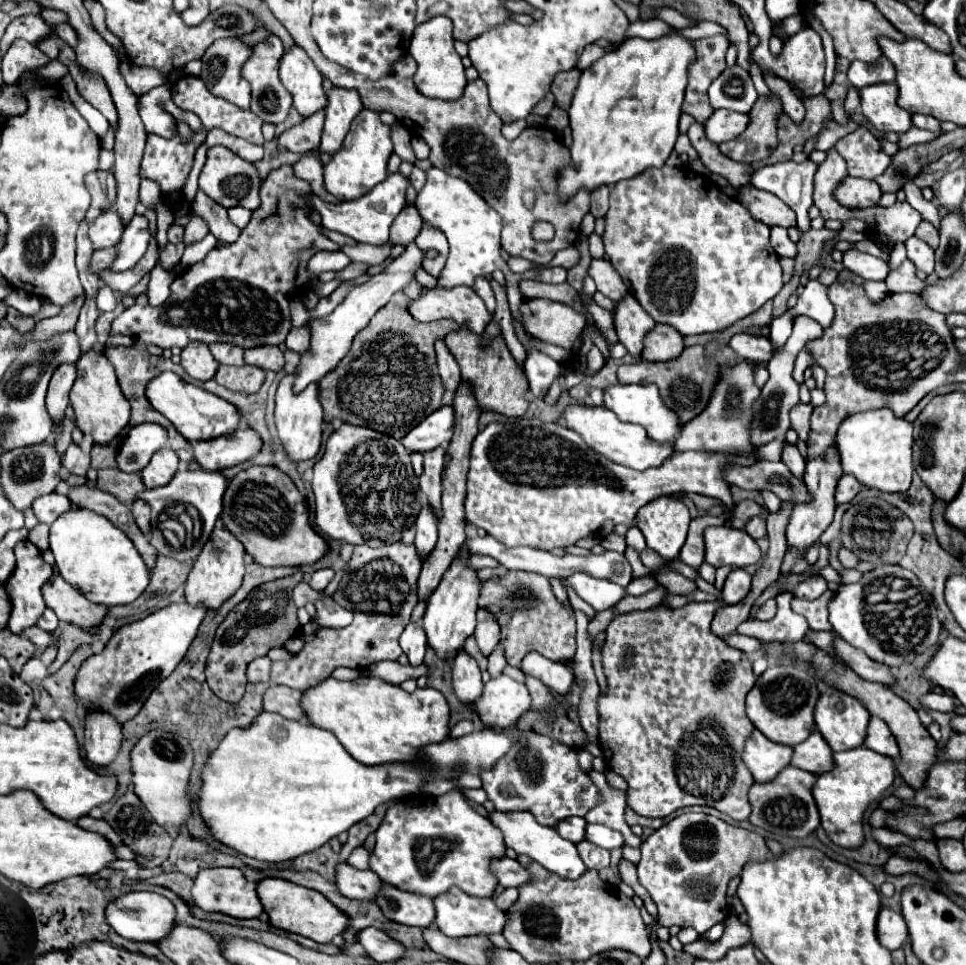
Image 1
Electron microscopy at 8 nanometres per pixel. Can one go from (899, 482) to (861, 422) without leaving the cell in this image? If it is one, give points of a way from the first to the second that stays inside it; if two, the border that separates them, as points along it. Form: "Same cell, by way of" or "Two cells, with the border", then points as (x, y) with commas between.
Same cell, by way of (881, 456)

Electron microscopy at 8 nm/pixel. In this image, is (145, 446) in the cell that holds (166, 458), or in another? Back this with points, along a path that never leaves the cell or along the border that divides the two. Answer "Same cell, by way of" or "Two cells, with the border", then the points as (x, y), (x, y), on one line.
Two cells, with the border (139, 474), (148, 465), (156, 451), (169, 445)

